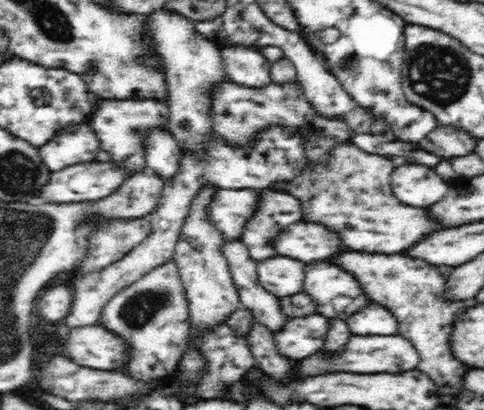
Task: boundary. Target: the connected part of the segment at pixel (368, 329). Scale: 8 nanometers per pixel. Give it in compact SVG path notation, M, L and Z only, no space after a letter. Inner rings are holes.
M369 303L366 307L353 313L346 324L354 335L396 335L396 316L377 303Z

